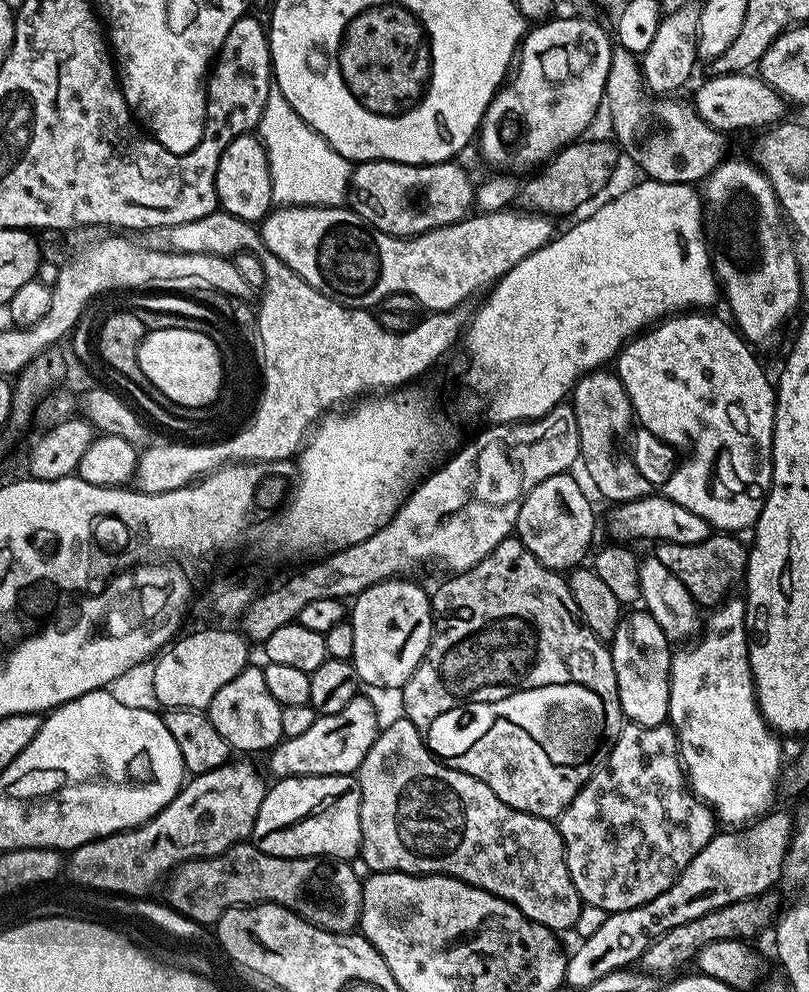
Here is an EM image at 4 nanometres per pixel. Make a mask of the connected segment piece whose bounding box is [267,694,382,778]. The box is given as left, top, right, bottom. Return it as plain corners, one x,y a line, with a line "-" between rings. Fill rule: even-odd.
358,694
338,714
317,716
314,726
306,730
306,734
298,734
298,738
285,738
271,749
267,757
268,768
273,777
285,776
351,776
359,773
362,758
374,746
380,734
382,720
376,717
376,708

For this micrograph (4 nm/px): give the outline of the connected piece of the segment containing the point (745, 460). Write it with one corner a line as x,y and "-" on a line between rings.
684,310
633,336
620,349
614,361
614,373
629,395
639,427
676,450
692,448
692,457
681,459
669,474
662,488
663,496
678,502
678,506
686,506
690,514
698,514
698,518
721,533
740,534
743,528
751,529
755,525
772,485
776,390
773,381
768,381
763,366
756,361
752,353
755,351
739,331
727,319
708,315
712,314
704,310

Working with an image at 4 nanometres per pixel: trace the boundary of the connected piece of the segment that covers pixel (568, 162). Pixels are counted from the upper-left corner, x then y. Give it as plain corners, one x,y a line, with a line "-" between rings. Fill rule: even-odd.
584,138
561,148
537,171
541,171
537,176
532,176
520,184
518,204
521,209
538,212
545,218
557,218
556,216
564,216
583,204
593,203
591,200
611,182
620,156
616,153
617,145
611,139
588,139

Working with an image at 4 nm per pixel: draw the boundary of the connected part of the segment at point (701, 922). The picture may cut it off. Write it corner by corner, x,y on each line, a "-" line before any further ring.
768,892
752,900
731,903
730,906
719,907
718,910
704,914
691,922
686,922
674,929
667,931
649,944
640,959
640,966
643,971
656,976
662,976
682,964
695,959
696,953
702,946
708,945
711,941
726,940
748,940
752,935
758,933
762,928
773,923
780,910
778,906
777,893

